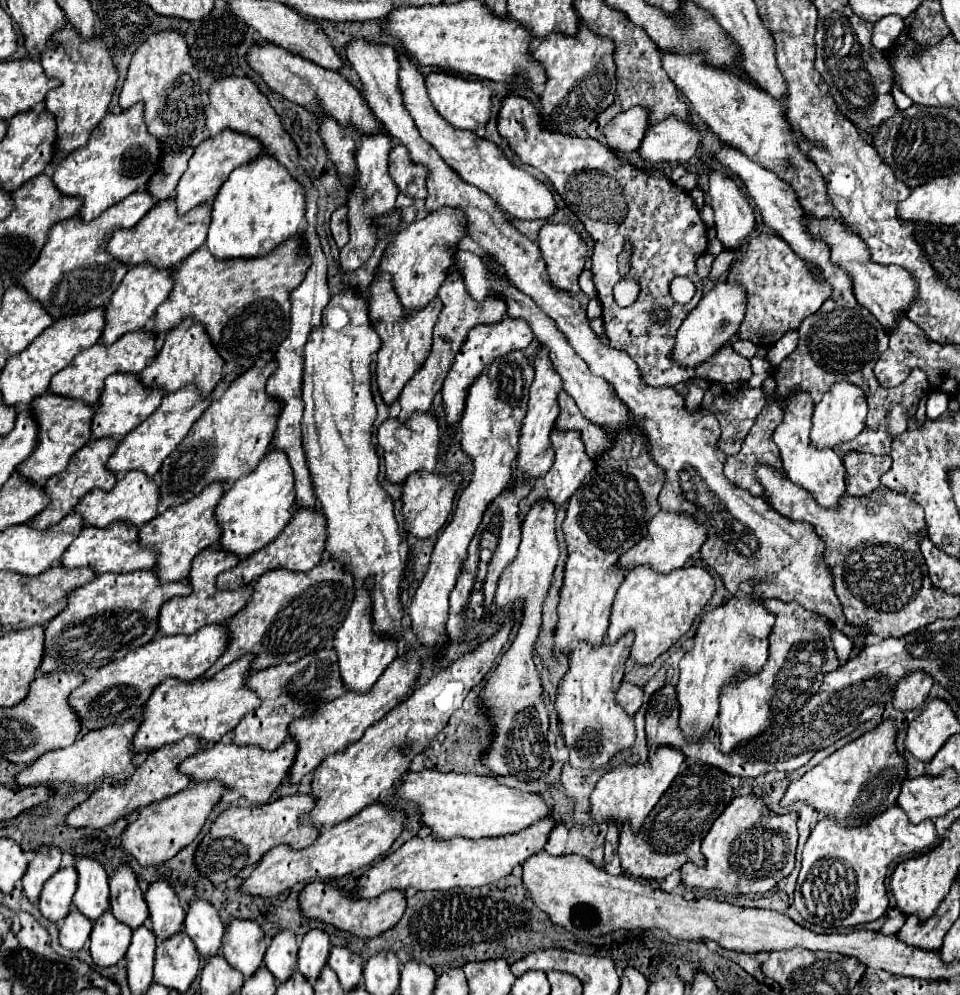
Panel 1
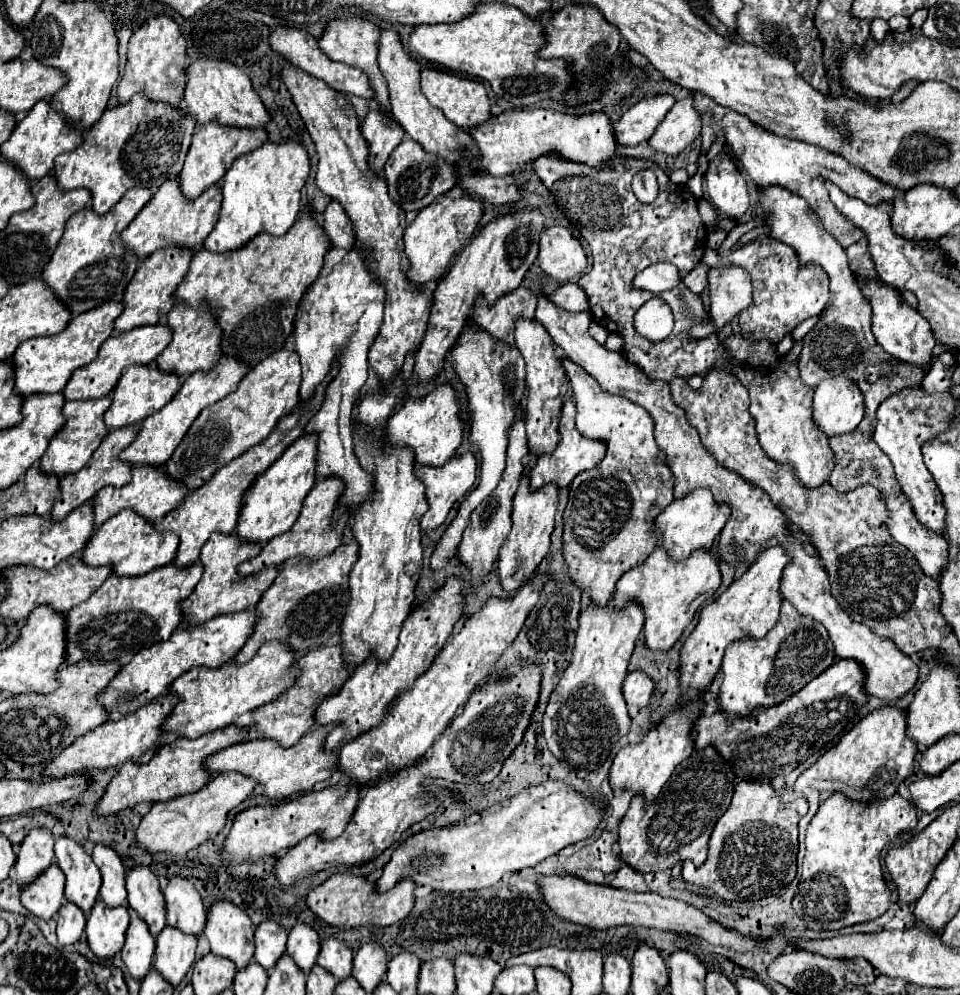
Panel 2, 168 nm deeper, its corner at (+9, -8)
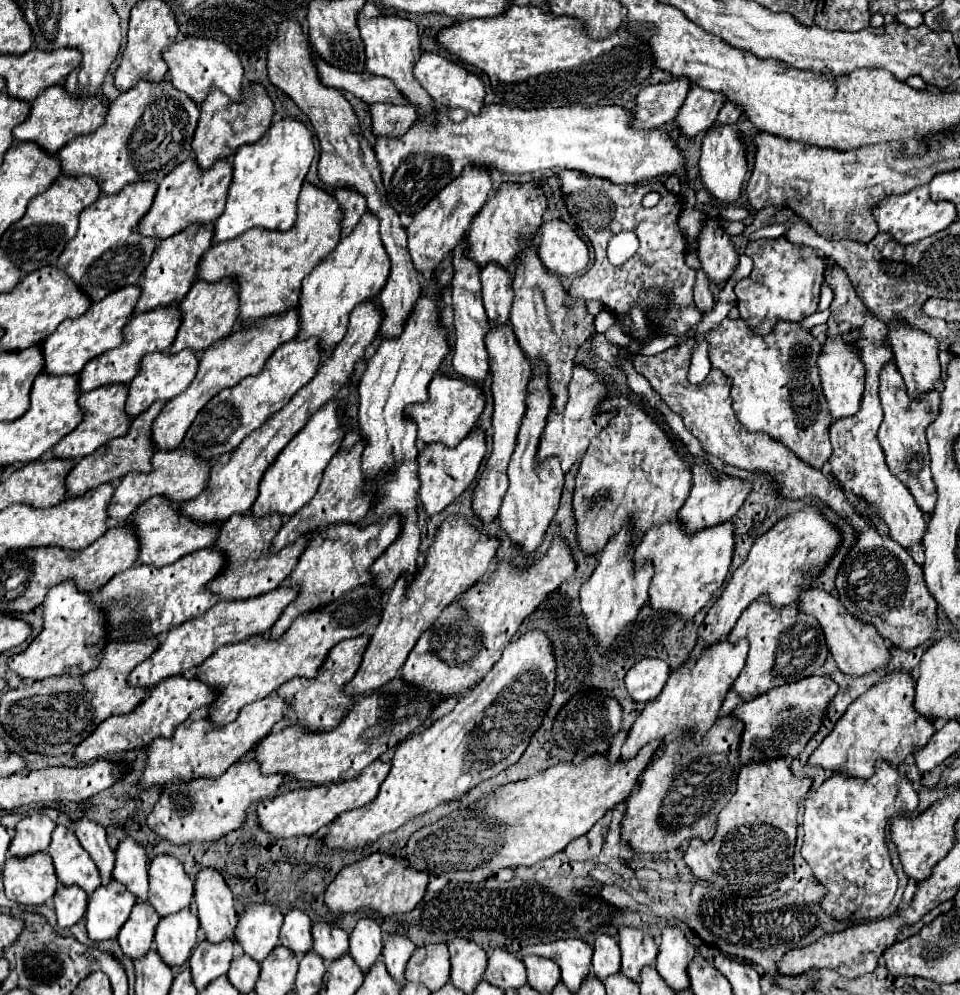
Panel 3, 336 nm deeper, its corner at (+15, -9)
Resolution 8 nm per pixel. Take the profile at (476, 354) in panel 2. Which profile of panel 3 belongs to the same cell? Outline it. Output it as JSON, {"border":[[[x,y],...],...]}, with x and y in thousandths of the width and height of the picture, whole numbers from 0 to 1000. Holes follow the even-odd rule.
{"border":[[[484,243],[474,249],[474,261],[472,261],[472,283],[470,283],[470,293],[472,293],[472,312],[474,312],[474,352],[472,352],[472,372],[491,384],[503,384],[509,378],[509,364],[507,364],[507,350],[505,350],[505,338],[511,332],[507,316],[503,312],[501,304],[501,283],[499,283],[499,271],[491,261],[484,261],[482,257]]]}

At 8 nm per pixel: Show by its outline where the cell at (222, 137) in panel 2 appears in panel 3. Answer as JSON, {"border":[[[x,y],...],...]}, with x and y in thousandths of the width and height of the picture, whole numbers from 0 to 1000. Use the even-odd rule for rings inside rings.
{"border":[[[255,84],[253,88],[253,101],[241,103],[232,92],[222,90],[209,105],[209,117],[207,125],[199,143],[205,167],[211,171],[218,171],[226,161],[241,159],[249,147],[268,143],[282,127],[284,119],[284,103],[280,101],[276,88],[272,84]]]}

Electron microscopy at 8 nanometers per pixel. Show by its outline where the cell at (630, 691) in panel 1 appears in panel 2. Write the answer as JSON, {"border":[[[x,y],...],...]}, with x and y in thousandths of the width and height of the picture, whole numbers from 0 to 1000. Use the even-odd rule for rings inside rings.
{"border":[[[659,674],[651,682],[649,698],[651,698],[651,705],[653,705],[655,711],[670,713],[676,707],[680,692],[682,692],[682,684],[674,676]]]}

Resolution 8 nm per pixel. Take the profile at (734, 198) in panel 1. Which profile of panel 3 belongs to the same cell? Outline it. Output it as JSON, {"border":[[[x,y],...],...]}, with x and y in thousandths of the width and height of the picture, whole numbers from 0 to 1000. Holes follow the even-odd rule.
{"border":[[[751,127],[743,133],[736,133],[732,139],[732,153],[728,159],[728,175],[741,199],[749,205],[764,205],[772,197],[774,181],[778,175],[776,163],[776,147],[770,141],[766,127]]]}

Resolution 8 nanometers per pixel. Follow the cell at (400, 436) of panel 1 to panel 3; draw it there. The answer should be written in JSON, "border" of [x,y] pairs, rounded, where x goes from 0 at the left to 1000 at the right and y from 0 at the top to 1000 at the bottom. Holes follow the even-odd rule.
{"border":[[[453,378],[447,386],[447,402],[441,406],[430,406],[422,412],[422,420],[432,424],[436,434],[434,442],[441,446],[453,446],[459,444],[466,450],[474,450],[495,428],[499,416],[503,414],[505,402],[497,388],[489,386],[480,380],[468,380],[468,378]]]}

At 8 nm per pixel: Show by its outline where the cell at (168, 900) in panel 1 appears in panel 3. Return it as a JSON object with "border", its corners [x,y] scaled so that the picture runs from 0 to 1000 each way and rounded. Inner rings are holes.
{"border":[[[130,842],[122,854],[122,864],[118,872],[118,882],[126,886],[143,907],[153,907],[155,901],[155,878],[153,878],[153,858],[151,852],[141,844]]]}

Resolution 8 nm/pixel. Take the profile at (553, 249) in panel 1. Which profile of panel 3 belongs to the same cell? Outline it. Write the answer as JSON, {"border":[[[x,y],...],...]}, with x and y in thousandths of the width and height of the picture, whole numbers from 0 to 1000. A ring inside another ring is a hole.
{"border":[[[572,221],[564,225],[559,255],[570,273],[580,277],[603,275],[614,263],[611,245],[586,221]]]}

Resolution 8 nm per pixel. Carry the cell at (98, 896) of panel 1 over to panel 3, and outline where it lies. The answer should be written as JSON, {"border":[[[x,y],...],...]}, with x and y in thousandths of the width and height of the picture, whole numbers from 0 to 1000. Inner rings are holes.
{"border":[[[59,830],[55,834],[53,850],[49,856],[55,862],[59,882],[66,890],[82,890],[91,898],[95,898],[105,888],[99,866],[82,850],[80,840],[68,830]]]}

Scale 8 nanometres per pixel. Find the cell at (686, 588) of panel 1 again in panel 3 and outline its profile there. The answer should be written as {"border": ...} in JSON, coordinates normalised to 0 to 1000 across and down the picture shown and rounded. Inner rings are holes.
{"border":[[[705,523],[676,533],[659,555],[659,571],[678,567],[682,579],[676,589],[676,605],[684,615],[699,615],[709,623],[720,623],[751,591],[764,559],[764,527],[755,525],[743,533],[716,539]]]}

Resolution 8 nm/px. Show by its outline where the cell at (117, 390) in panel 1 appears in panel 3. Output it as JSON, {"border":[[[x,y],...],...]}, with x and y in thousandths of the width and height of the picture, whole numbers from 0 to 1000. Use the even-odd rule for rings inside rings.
{"border":[[[189,352],[184,356],[164,354],[164,356],[149,358],[143,378],[134,384],[130,416],[141,420],[147,414],[151,414],[159,404],[164,404],[164,402],[174,404],[174,402],[186,398],[189,392],[193,392],[199,386],[199,382],[203,380],[203,374],[205,374],[205,358],[203,358],[203,354],[197,354],[197,352]]]}

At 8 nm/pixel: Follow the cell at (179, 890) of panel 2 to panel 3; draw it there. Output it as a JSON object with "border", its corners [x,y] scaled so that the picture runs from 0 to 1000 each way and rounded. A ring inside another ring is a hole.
{"border":[[[164,860],[155,872],[155,909],[166,923],[184,919],[201,909],[201,886],[180,860]]]}

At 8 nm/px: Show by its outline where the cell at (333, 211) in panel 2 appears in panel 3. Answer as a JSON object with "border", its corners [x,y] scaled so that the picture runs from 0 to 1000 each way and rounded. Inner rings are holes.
{"border":[[[351,189],[347,193],[347,197],[353,203],[355,213],[357,213],[357,219],[353,223],[355,225],[355,233],[357,233],[357,237],[361,237],[372,227],[376,217],[382,213],[380,199],[372,197],[372,193],[359,193],[357,189]]]}

